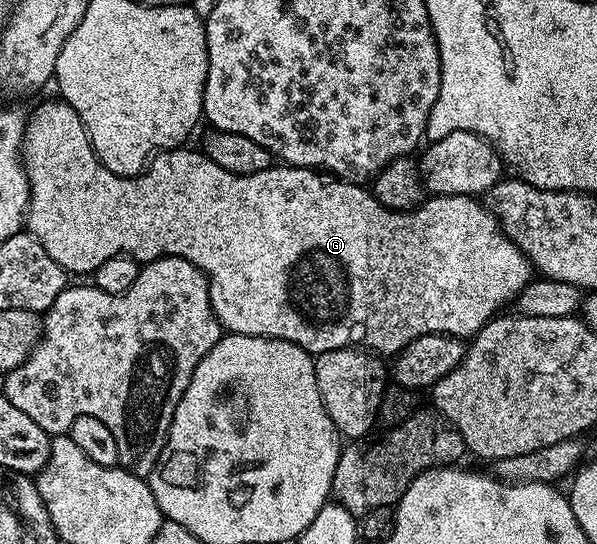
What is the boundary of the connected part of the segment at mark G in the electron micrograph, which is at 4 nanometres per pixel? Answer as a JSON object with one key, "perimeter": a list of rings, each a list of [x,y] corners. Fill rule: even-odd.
{"perimeter":[[[59,98],[44,100],[35,111],[31,111],[24,131],[24,169],[28,171],[30,186],[27,231],[36,236],[38,242],[42,242],[46,254],[50,254],[50,258],[54,258],[54,262],[58,262],[65,273],[95,273],[96,268],[106,262],[106,258],[115,256],[130,256],[141,262],[157,260],[163,256],[181,256],[198,266],[198,270],[202,270],[208,277],[210,304],[220,320],[221,329],[229,333],[294,342],[302,346],[302,350],[313,354],[347,348],[349,345],[363,345],[365,349],[376,354],[396,354],[410,342],[426,334],[439,332],[445,336],[471,338],[480,331],[482,325],[487,324],[503,309],[500,307],[507,300],[508,303],[515,301],[518,293],[534,280],[534,269],[528,257],[522,254],[522,250],[518,250],[518,246],[514,246],[512,239],[501,230],[496,215],[489,207],[484,205],[483,208],[479,199],[471,196],[432,196],[425,199],[413,212],[391,212],[372,197],[367,187],[341,180],[331,174],[321,175],[311,168],[291,166],[273,166],[258,170],[258,174],[230,174],[230,170],[222,170],[222,166],[205,156],[203,151],[191,152],[188,146],[170,148],[167,152],[153,155],[147,169],[138,176],[115,176],[110,170],[106,170],[106,166],[102,166],[102,162],[94,154],[88,129],[84,127],[82,118],[78,118],[76,111]]]}

